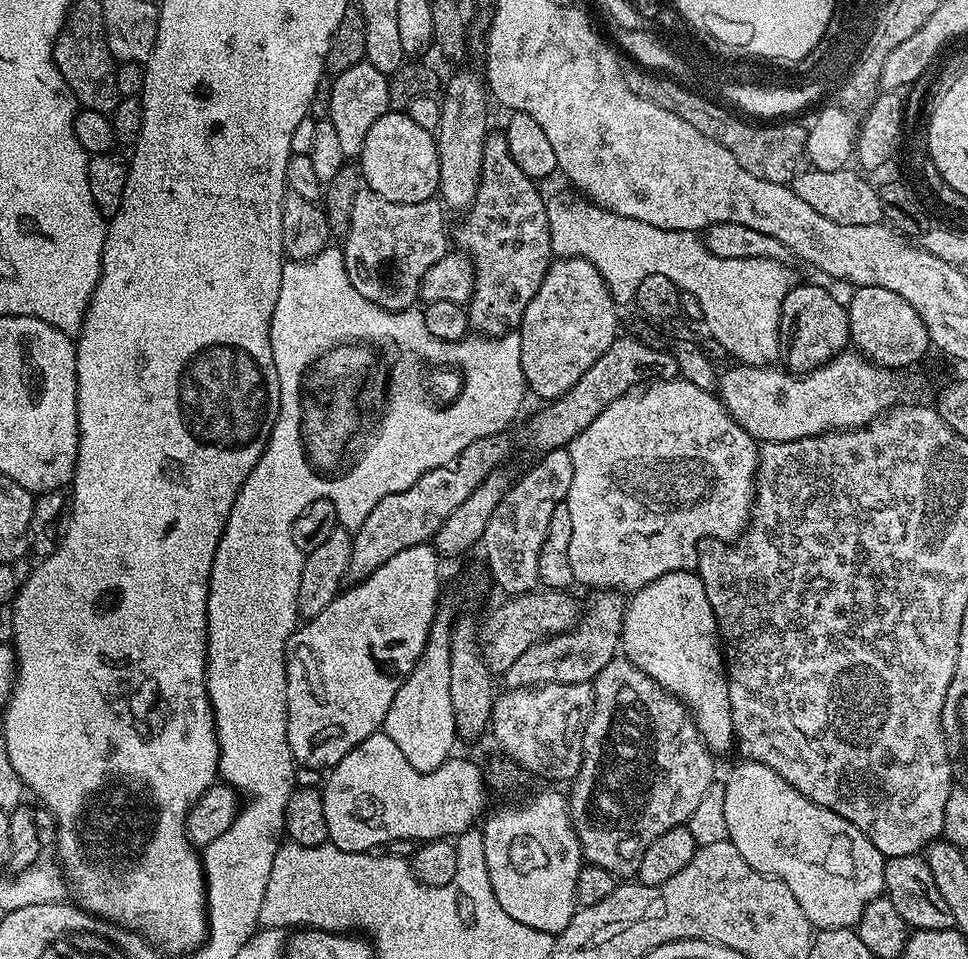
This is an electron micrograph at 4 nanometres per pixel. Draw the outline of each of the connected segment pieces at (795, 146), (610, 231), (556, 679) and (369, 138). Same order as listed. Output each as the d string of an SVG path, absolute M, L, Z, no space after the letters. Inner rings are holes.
M641 66L631 67L624 68L624 81L626 86L630 86L630 94L639 94L654 102L654 106L662 106L662 110L670 110L670 114L686 118L686 122L690 122L694 130L702 130L706 138L714 138L714 142L726 146L726 150L730 150L730 154L734 154L734 158L742 162L742 170L750 170L754 178L791 185L796 175L805 171L808 164L808 133L805 125L790 124L794 122L753 122L729 110L723 103L684 87L679 80L668 74L657 74Z
M567 191L560 192L557 196L549 195L546 200L552 251L560 258L583 256L590 261L608 283L617 305L633 303L642 278L650 278L650 274L666 274L666 278L670 278L680 287L681 293L688 295L689 292L696 296L709 334L733 356L733 361L754 366L772 366L781 359L780 307L789 288L794 284L792 272L785 261L770 258L718 258L695 232L650 226L646 222L608 212L599 204L581 198L575 191Z
M600 590L593 596L596 597L586 604L573 631L530 646L510 670L502 673L505 689L535 688L541 684L586 684L595 681L596 675L611 660L617 659L624 631L625 597L616 590Z
M389 110L370 126L370 134L366 134L366 142L358 157L358 167L363 183L382 194L382 198L390 198L390 202L413 204L431 200L440 187L436 137L422 130L422 126L418 126L418 122L404 110Z

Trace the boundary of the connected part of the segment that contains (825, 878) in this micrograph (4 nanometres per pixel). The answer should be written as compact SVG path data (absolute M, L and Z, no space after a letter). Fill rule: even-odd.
M741 759L740 765L722 784L724 789L724 809L726 810L726 828L728 839L750 862L754 870L763 876L772 876L786 886L790 886L790 894L798 898L798 906L806 914L806 918L817 929L852 928L860 921L862 910L870 901L878 899L884 892L884 861L878 846L858 830L846 818L834 814L834 810L826 810L826 806L818 806L810 798L806 798L786 778L782 778L770 766L762 766L753 760Z

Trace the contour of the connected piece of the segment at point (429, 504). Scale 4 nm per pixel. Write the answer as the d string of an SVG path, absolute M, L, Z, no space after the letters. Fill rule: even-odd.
M501 434L475 440L466 450L462 450L455 466L430 470L422 474L414 486L398 494L386 494L386 498L382 498L382 502L370 510L364 525L355 529L347 579L352 582L365 580L374 574L374 570L378 570L378 566L390 562L394 554L402 554L402 550L410 550L410 546L429 543L442 522L446 522L446 518L450 518L450 514L454 514L454 510L458 510L458 506L462 506L462 502L466 502L474 490L478 490L480 483L491 472L503 465L500 463L508 456L506 437Z

